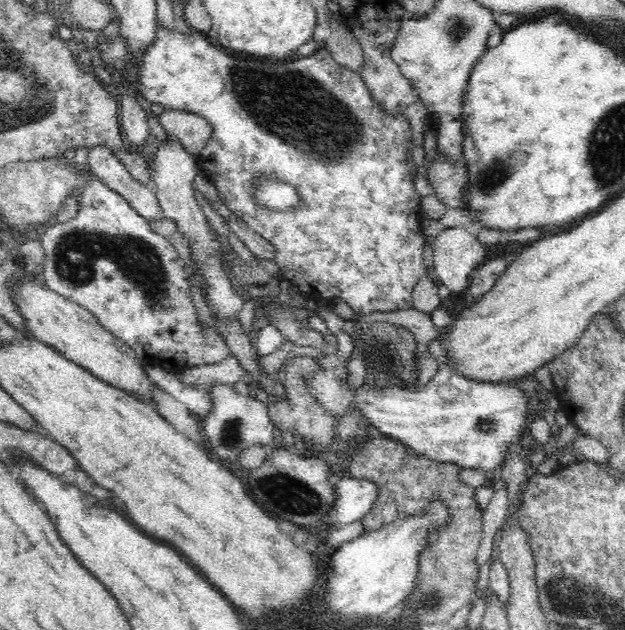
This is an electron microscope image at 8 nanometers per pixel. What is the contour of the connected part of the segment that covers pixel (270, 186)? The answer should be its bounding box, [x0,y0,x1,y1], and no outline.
[253,176,302,212]

